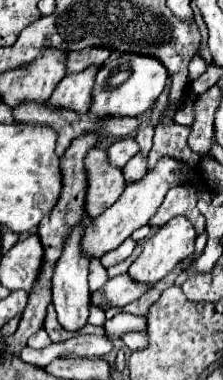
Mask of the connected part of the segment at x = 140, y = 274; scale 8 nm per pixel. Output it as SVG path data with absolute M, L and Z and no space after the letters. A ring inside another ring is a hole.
M174 217L166 225L162 225L156 235L152 235L148 241L144 241L144 249L142 249L140 257L136 259L136 263L128 269L128 273L136 281L152 287L156 281L166 277L182 259L186 259L194 253L194 241L196 241L196 231L194 231L192 223L186 217Z

